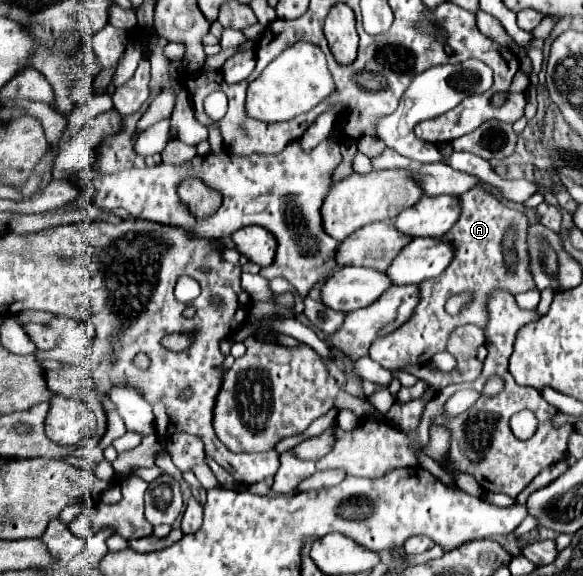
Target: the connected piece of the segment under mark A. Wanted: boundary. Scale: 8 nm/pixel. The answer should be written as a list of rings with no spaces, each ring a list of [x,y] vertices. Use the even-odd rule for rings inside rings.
[[[472,188],[470,192],[464,192],[458,196],[462,200],[462,216],[458,224],[444,236],[444,240],[450,240],[456,244],[456,254],[452,264],[442,272],[442,276],[430,278],[422,282],[422,300],[414,312],[414,316],[398,328],[398,332],[392,332],[392,336],[384,336],[382,340],[376,340],[370,346],[370,358],[378,362],[380,366],[388,370],[398,370],[404,364],[428,364],[434,354],[446,350],[448,336],[466,324],[474,324],[478,328],[486,328],[488,324],[488,312],[486,312],[486,302],[494,290],[508,290],[512,296],[520,292],[528,292],[534,288],[534,280],[530,274],[530,256],[528,256],[528,244],[526,244],[526,232],[528,232],[528,218],[524,210],[514,208],[498,200],[494,194],[486,192],[484,188]],[[508,226],[516,226],[518,230],[518,254],[520,262],[514,274],[508,274],[504,264],[502,264],[502,254],[500,254],[500,240],[502,234]],[[470,290],[474,294],[474,300],[470,306],[458,314],[450,316],[444,310],[444,304],[450,296]]]

